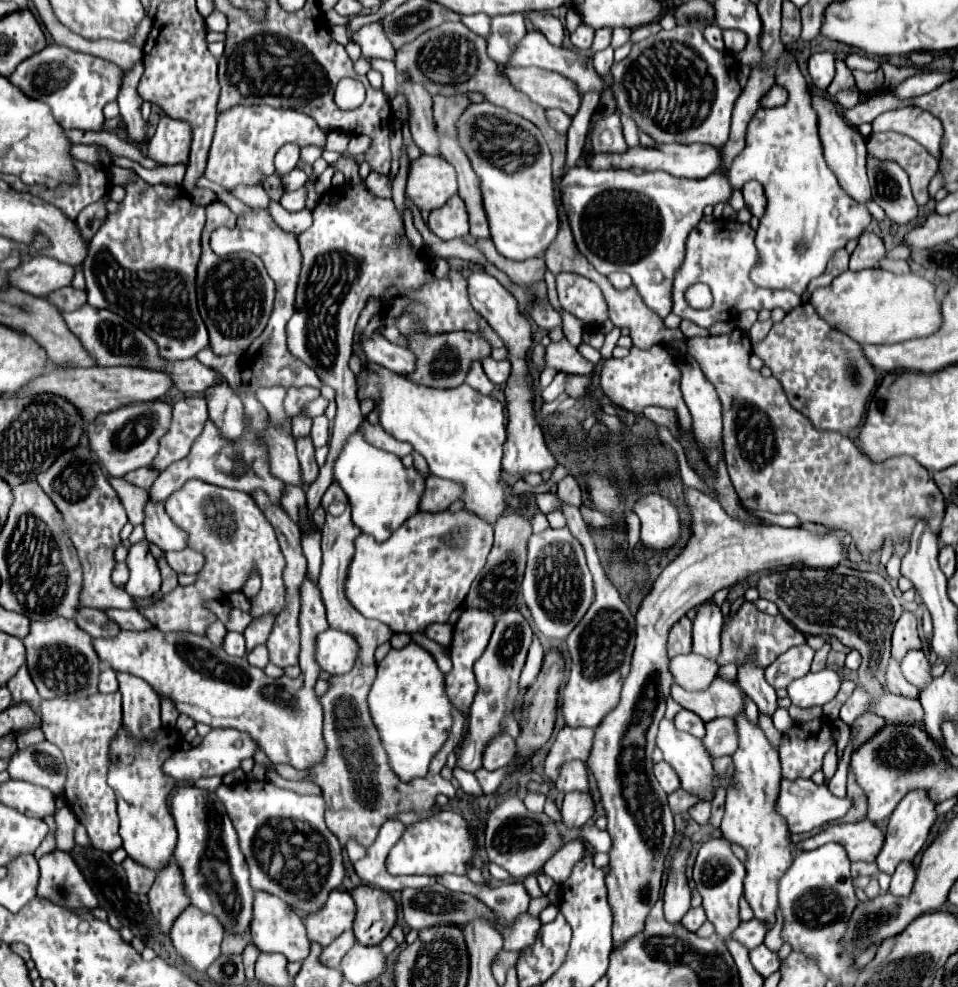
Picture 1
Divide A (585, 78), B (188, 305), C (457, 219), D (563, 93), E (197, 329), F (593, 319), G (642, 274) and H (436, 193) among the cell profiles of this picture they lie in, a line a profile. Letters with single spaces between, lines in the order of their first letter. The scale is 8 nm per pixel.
A
B E
C
D
F
G
H

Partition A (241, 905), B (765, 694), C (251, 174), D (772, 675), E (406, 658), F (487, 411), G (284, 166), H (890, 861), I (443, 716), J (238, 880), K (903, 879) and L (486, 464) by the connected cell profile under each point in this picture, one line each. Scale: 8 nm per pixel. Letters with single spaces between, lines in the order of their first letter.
A J
B
C
D
E I
F L
G
H
K

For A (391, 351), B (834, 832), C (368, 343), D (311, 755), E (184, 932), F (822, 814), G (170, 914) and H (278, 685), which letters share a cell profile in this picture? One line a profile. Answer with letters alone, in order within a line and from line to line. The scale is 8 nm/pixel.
A C
B
D H
E
F
G

